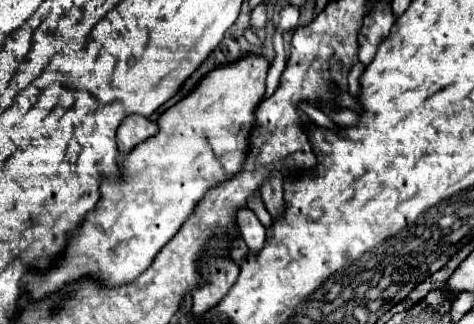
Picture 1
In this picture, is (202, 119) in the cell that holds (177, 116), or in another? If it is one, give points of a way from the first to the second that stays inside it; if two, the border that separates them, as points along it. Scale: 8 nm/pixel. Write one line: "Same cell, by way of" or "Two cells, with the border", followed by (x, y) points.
Same cell, by way of (189, 121)

